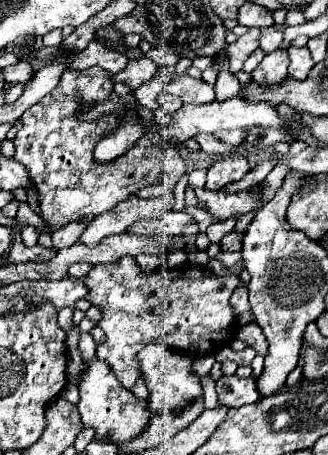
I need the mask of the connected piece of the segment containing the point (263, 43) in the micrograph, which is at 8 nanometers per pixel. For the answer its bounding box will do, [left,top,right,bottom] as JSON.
[260,26,284,54]

